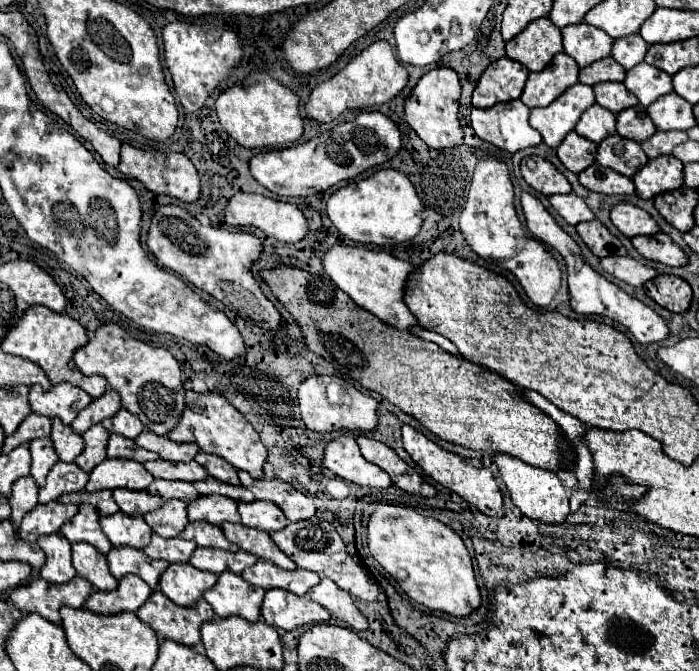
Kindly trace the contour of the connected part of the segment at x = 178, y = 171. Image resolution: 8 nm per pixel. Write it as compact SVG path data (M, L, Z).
M123 144L121 148L121 164L117 166L117 170L123 176L129 176L133 180L139 180L147 190L155 192L155 194L165 194L171 198L177 198L181 202L197 202L201 196L201 184L199 184L199 174L193 166L193 162L177 152L171 154L159 154L159 152L145 152L145 150L137 150L129 144Z

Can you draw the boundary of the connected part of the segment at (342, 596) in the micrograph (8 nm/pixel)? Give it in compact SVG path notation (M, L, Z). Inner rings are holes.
M323 578L315 588L309 590L309 598L327 608L335 618L343 620L355 632L367 630L367 618L357 610L353 598L345 590L341 590L333 580Z

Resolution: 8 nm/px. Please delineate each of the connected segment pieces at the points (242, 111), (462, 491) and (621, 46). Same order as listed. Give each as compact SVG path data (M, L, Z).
M255 72L241 86L225 90L217 102L217 118L223 130L243 148L289 146L303 136L303 118L299 114L299 96L273 80L265 72Z
M403 426L403 446L405 446L407 454L411 456L411 460L427 476L431 476L441 486L459 494L465 502L475 506L479 512L483 512L485 516L493 516L493 518L501 518L505 514L503 494L501 494L491 470L481 460L471 460L471 458L461 458L457 454L451 454L451 452L439 448L435 442L431 442L429 438L425 438L421 432L417 432L411 426Z
M631 34L627 38L617 38L613 42L611 56L617 64L621 64L625 70L631 70L635 64L643 62L647 52L647 42L639 34Z

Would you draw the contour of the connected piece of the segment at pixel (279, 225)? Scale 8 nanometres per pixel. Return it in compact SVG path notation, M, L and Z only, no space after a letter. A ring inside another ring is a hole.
M235 194L227 208L225 208L225 224L233 226L233 228L259 228L263 230L267 236L279 240L279 242L285 242L285 244L295 244L295 242L301 242L307 232L309 232L309 226L307 226L307 220L303 216L303 212L295 206L295 204L289 204L289 202L279 202L279 200L273 200L273 198L265 198L265 196L259 196L259 194Z

